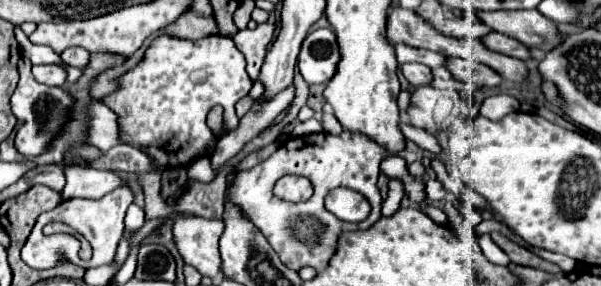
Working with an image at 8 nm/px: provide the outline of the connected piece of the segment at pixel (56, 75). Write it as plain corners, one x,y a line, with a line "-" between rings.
35,65
33,77
43,85
57,85
57,87
61,87
67,79
65,69
61,65

